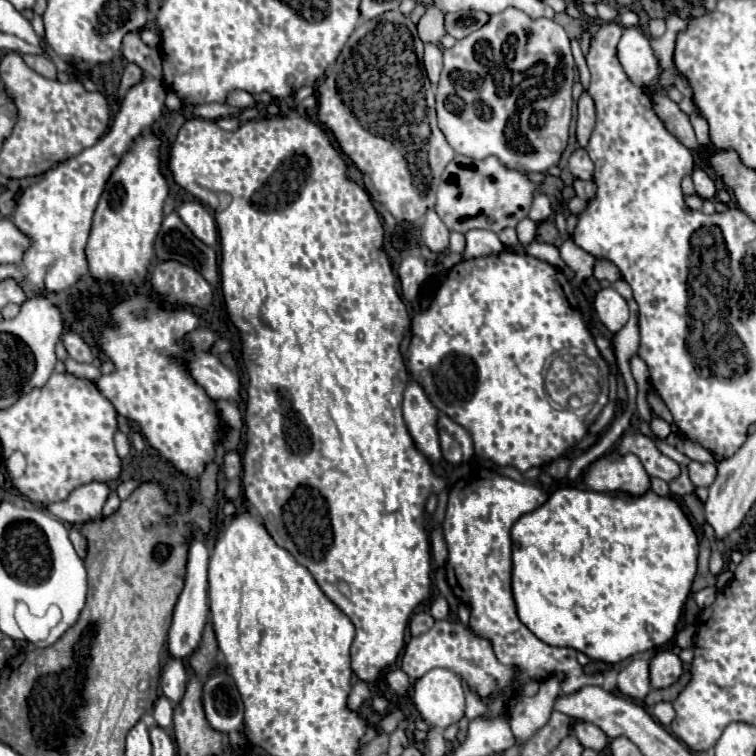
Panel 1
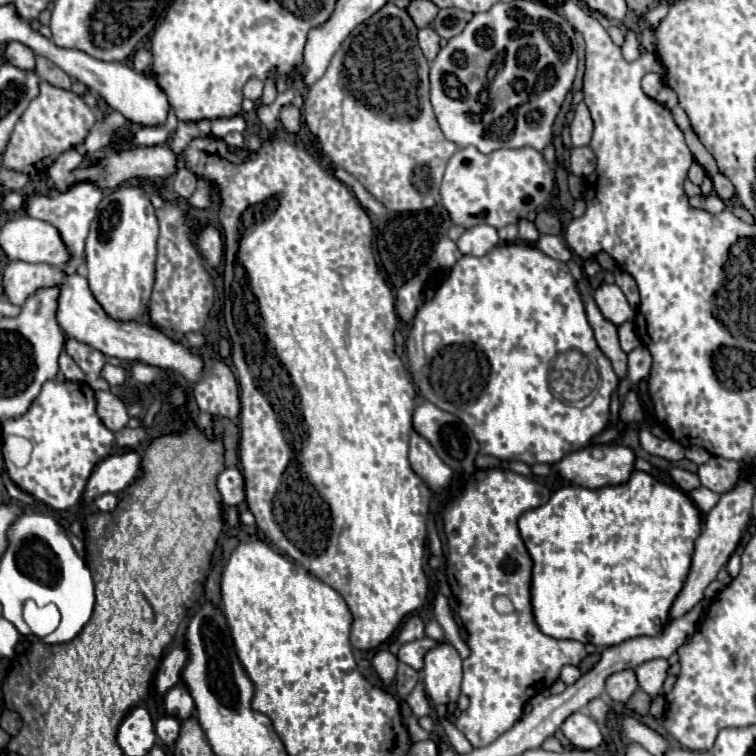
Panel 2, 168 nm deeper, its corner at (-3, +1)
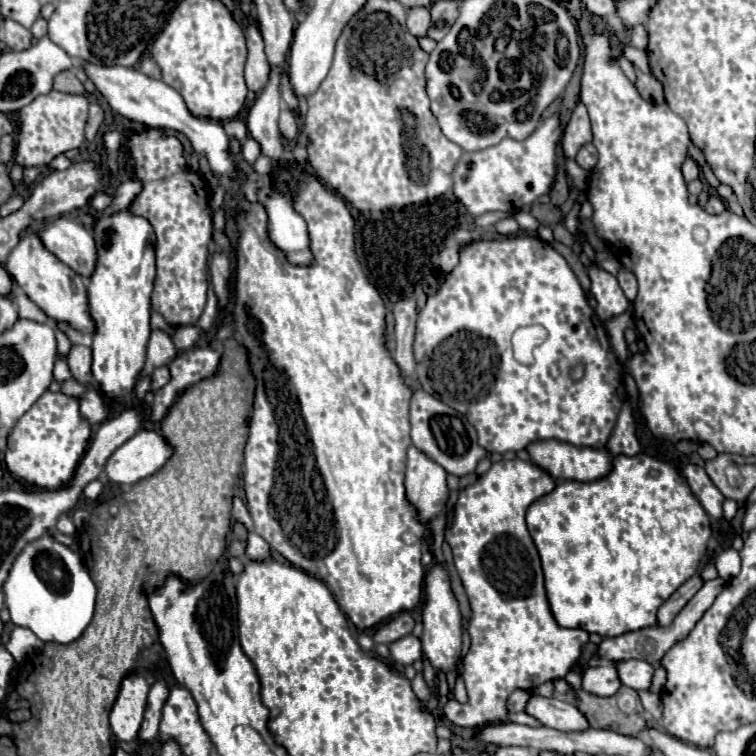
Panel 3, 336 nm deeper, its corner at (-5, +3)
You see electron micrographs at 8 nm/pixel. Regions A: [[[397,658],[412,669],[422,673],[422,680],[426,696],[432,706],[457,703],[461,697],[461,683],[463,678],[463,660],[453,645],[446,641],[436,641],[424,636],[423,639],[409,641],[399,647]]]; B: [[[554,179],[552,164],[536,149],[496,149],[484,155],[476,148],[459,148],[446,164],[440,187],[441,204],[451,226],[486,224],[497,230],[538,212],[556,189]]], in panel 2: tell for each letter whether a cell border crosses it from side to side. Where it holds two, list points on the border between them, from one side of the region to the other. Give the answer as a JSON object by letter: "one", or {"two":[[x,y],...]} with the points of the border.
{"A":{"two":[[442,641],[423,657],[422,672]]},"B":"one"}

